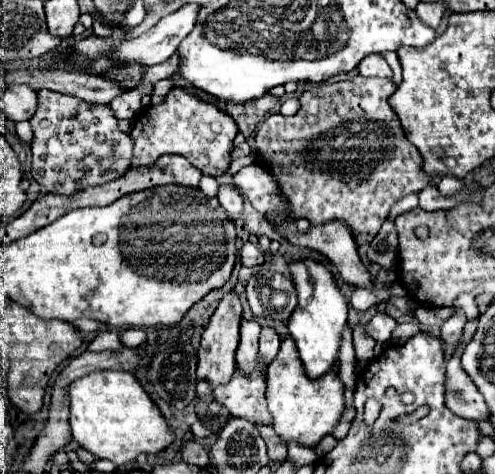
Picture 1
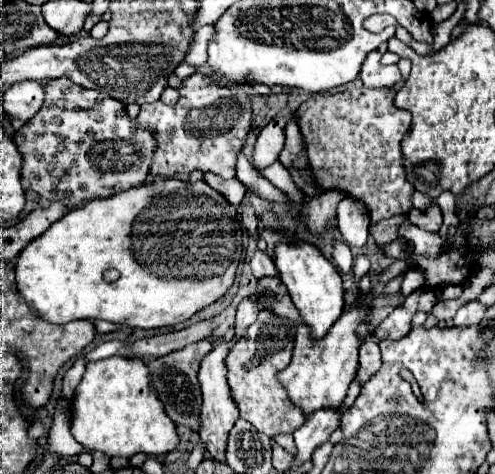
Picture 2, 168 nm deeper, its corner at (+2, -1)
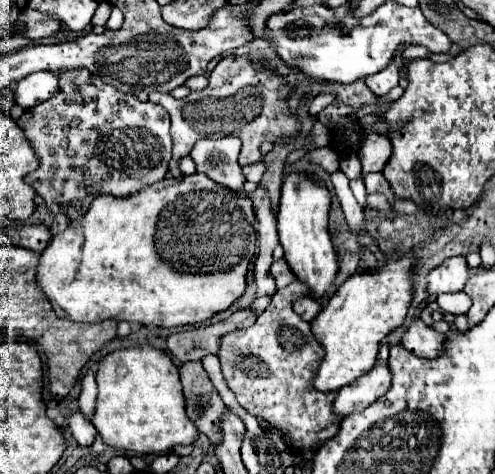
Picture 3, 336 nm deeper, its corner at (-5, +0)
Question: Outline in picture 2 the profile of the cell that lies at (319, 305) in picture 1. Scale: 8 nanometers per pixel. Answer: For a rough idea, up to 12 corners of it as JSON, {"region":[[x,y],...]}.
{"region":[[309,243],[275,249],[281,281],[323,339],[341,317],[339,271]]}

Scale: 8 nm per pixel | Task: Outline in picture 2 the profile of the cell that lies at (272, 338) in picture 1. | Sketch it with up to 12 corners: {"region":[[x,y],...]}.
{"region":[[261,311],[225,359],[241,419],[269,437],[305,423],[275,373],[293,321]]}

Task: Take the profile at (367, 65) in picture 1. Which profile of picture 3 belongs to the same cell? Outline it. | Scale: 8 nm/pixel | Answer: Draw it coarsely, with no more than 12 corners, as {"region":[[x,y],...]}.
{"region":[[394,64],[366,78],[376,96],[388,94],[398,86]]}

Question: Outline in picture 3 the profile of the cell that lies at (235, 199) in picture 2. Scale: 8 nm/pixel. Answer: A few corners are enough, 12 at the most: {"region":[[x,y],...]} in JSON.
{"region":[[236,136],[198,140],[190,152],[196,172],[240,190]]}

